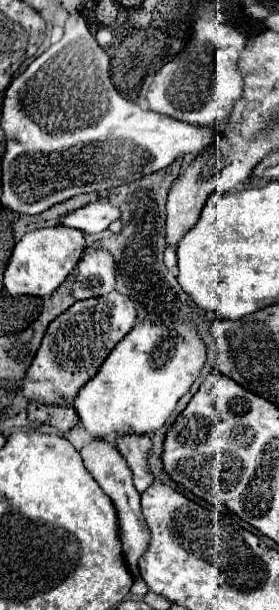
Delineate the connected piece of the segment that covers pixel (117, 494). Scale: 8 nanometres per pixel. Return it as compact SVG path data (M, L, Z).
M92 441L90 445L86 445L82 449L80 455L84 459L86 469L92 473L92 477L98 481L98 485L102 487L102 491L110 497L110 501L116 507L118 531L120 531L120 543L122 543L122 557L126 561L128 571L132 573L132 577L134 579L140 579L138 561L148 551L150 533L148 533L148 525L144 521L144 515L140 511L140 493L132 485L132 471L128 469L128 465L122 459L122 455L118 453L118 449L112 443L108 445L108 441Z

